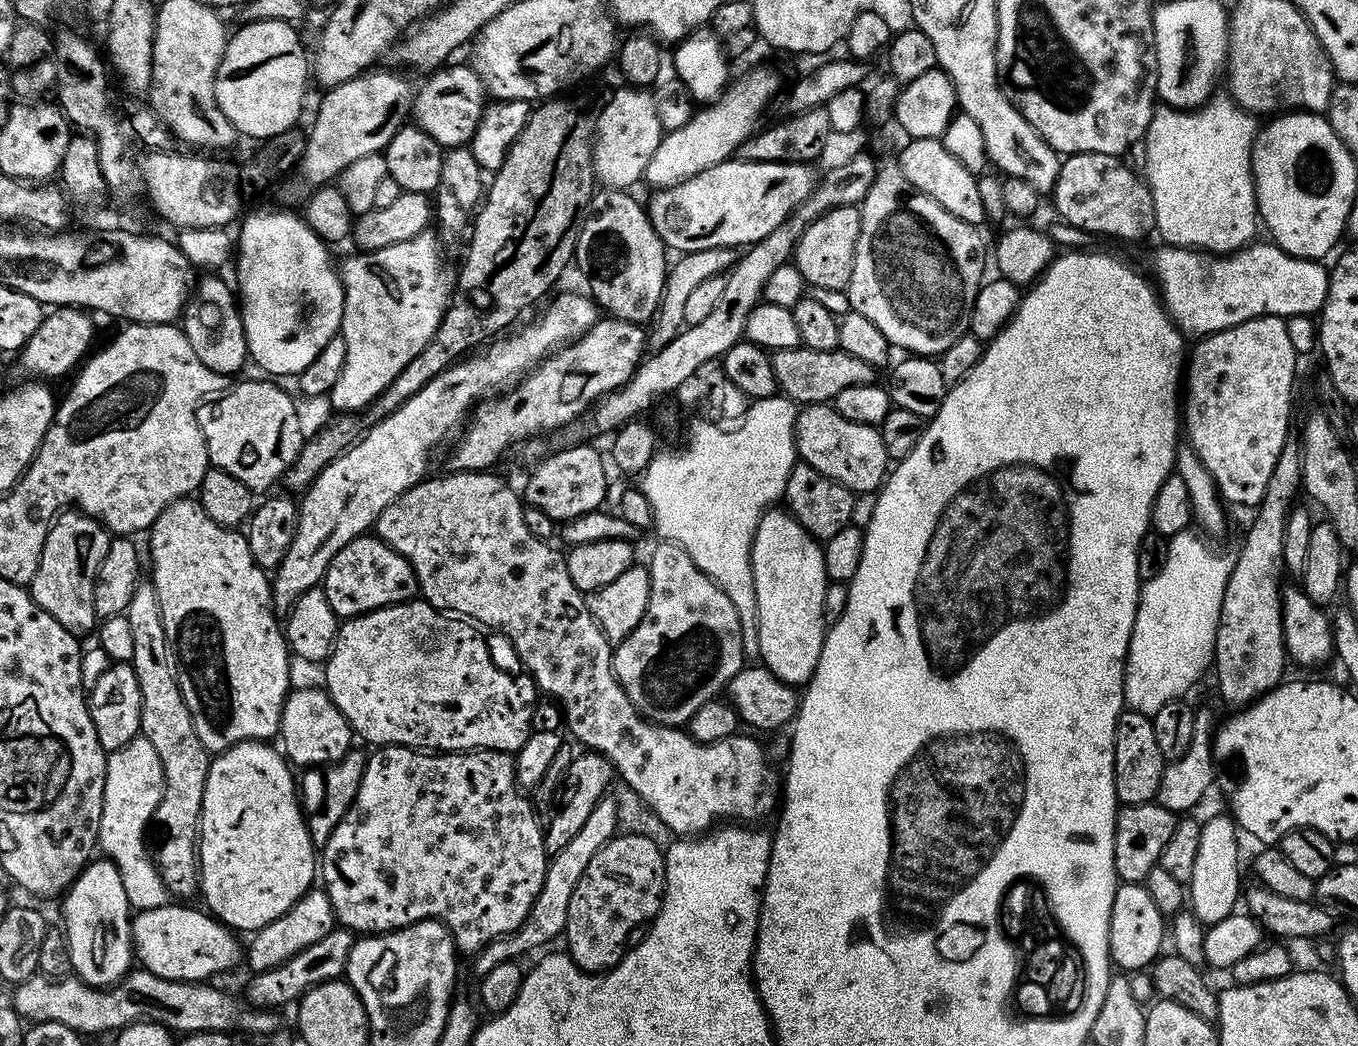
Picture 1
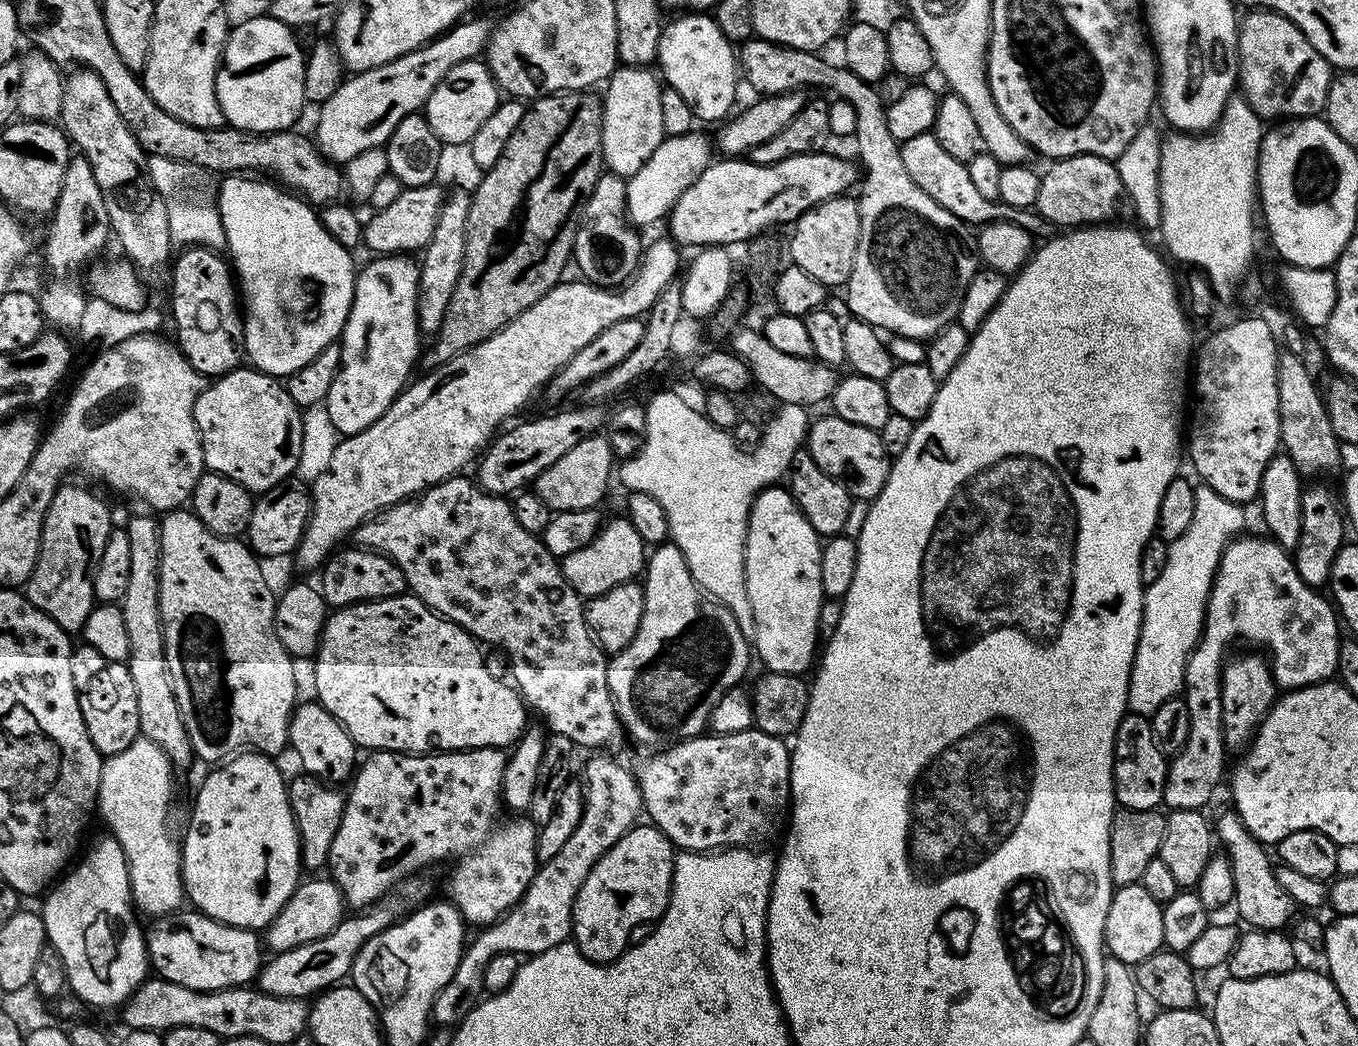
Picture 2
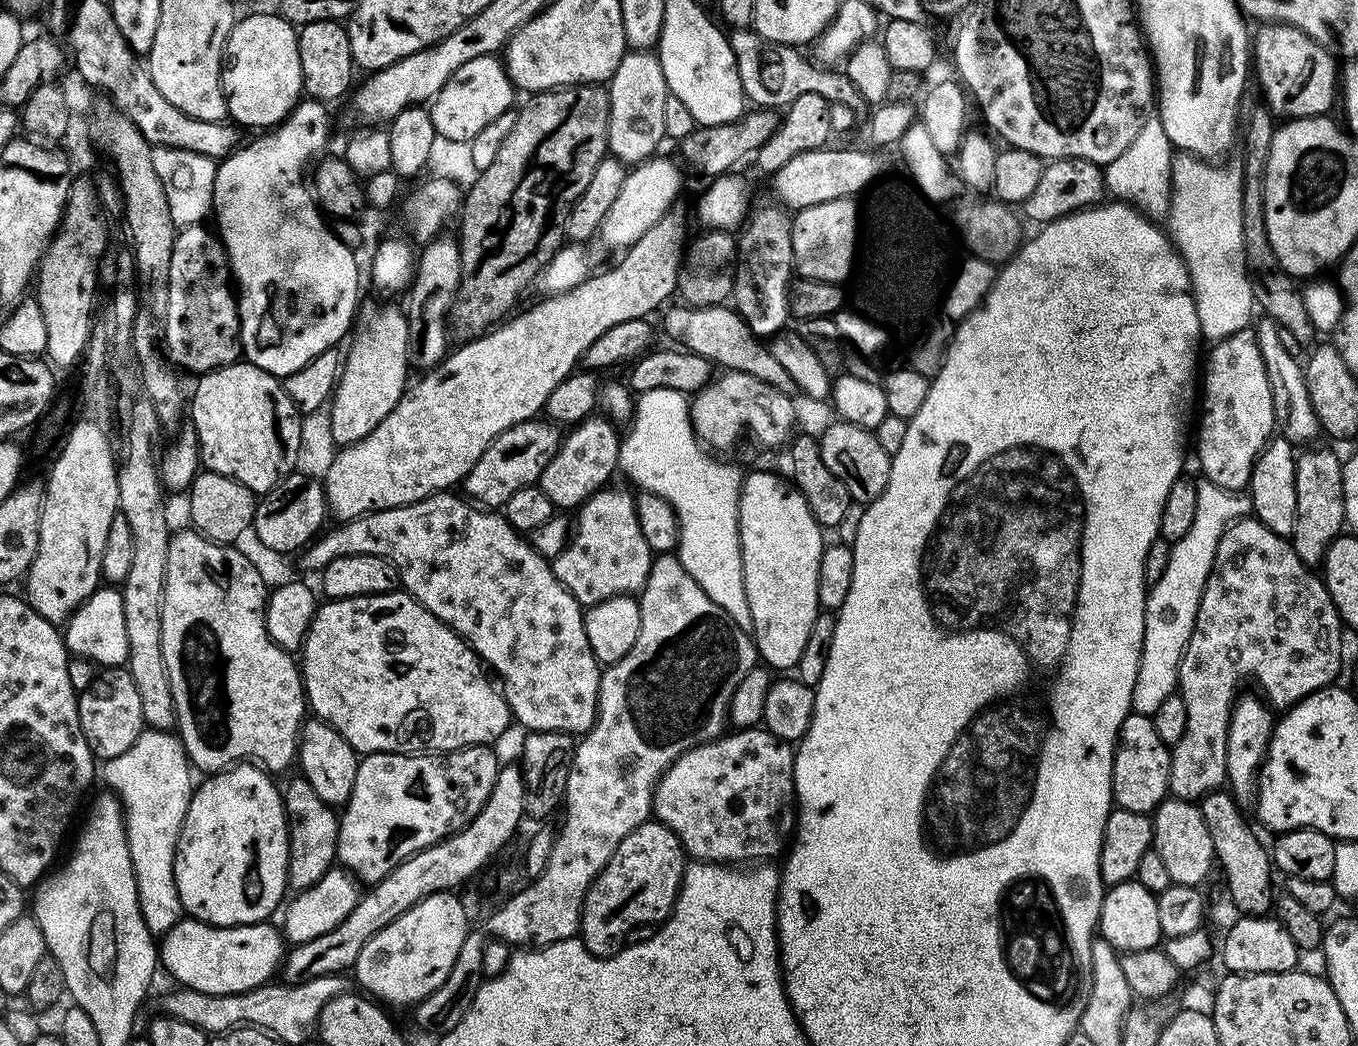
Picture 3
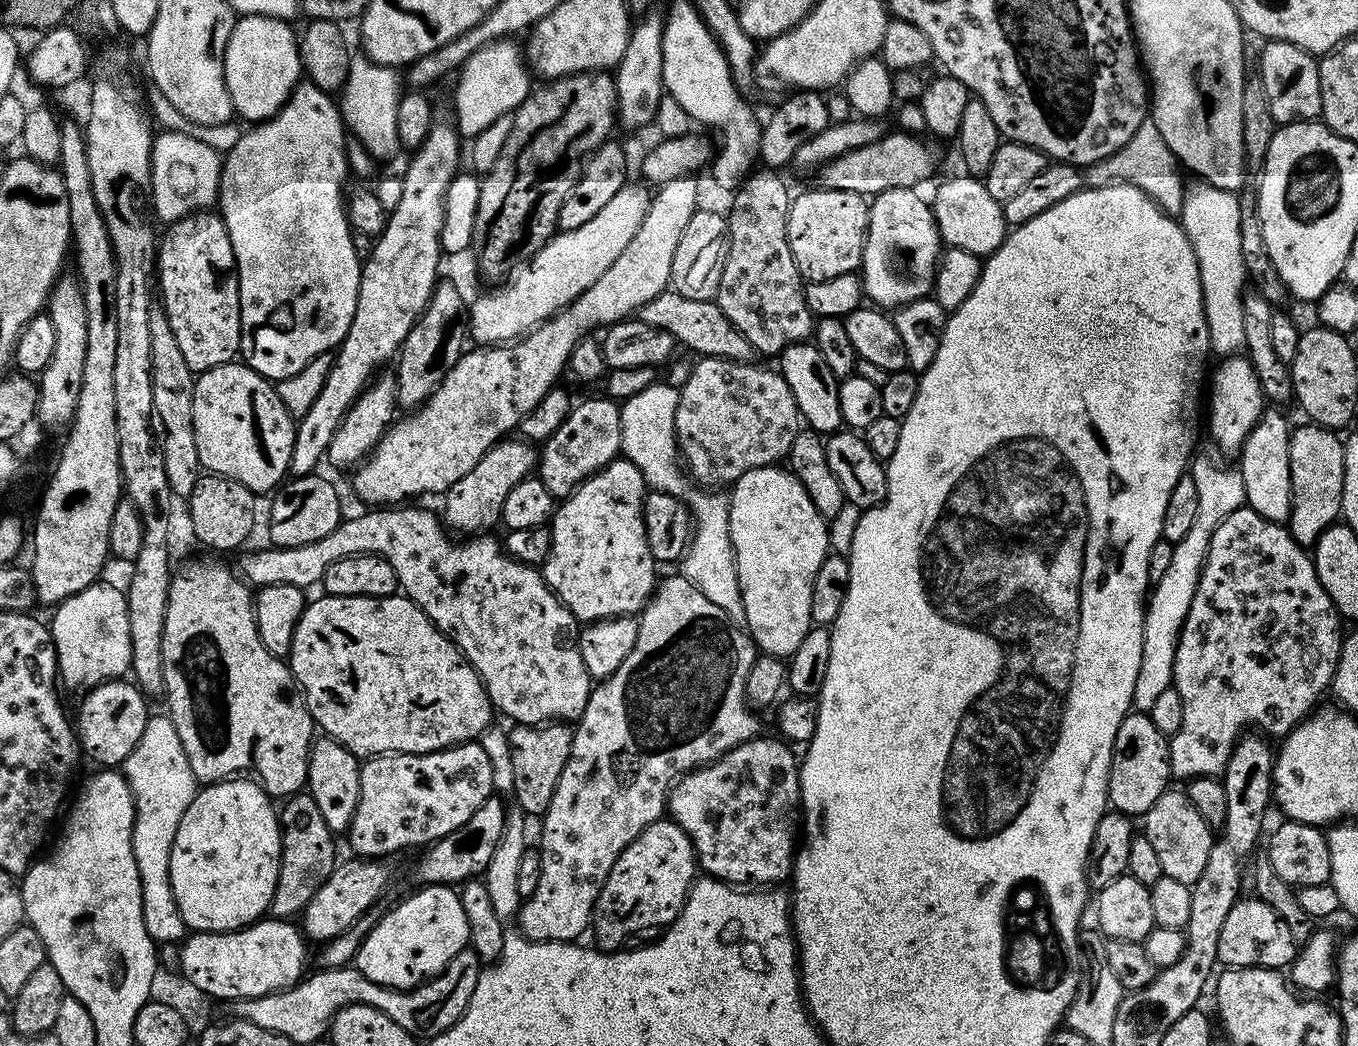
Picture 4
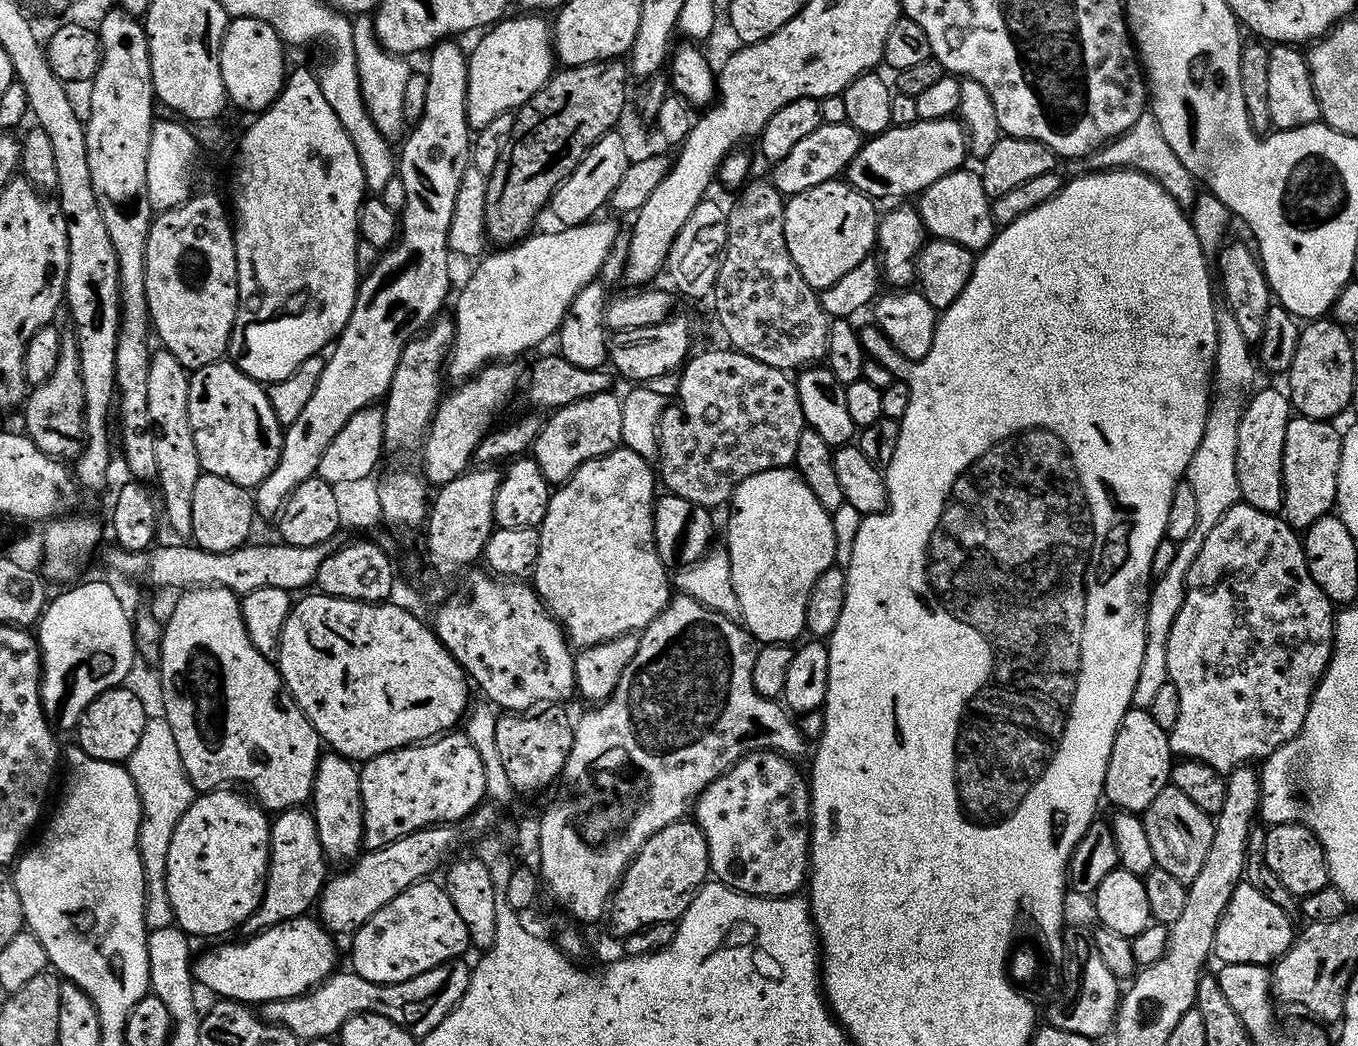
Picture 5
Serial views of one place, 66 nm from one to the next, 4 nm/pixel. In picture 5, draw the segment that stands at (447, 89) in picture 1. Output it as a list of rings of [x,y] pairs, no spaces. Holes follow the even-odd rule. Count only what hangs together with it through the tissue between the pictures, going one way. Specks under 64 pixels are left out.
[[[540,14],[519,15],[509,15],[491,25],[468,56],[466,114],[469,129],[479,130],[494,122],[498,114],[519,110],[552,77],[554,36],[549,21],[547,24],[544,21],[547,19]]]

